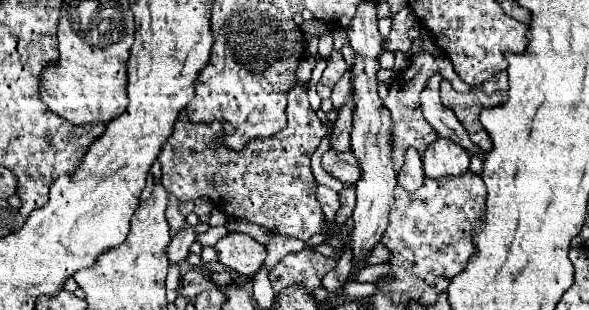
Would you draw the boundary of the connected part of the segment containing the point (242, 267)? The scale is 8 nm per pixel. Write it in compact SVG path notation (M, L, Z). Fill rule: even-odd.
M232 232L226 238L222 238L216 244L216 252L226 268L246 278L254 278L254 274L258 272L258 268L264 264L266 258L266 248L248 234L240 232Z

